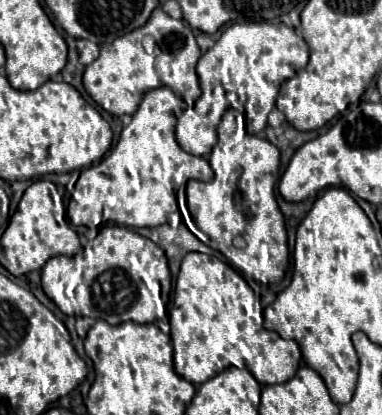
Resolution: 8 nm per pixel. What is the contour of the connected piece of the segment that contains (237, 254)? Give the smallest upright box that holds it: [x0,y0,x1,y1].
[176,108,288,284]

